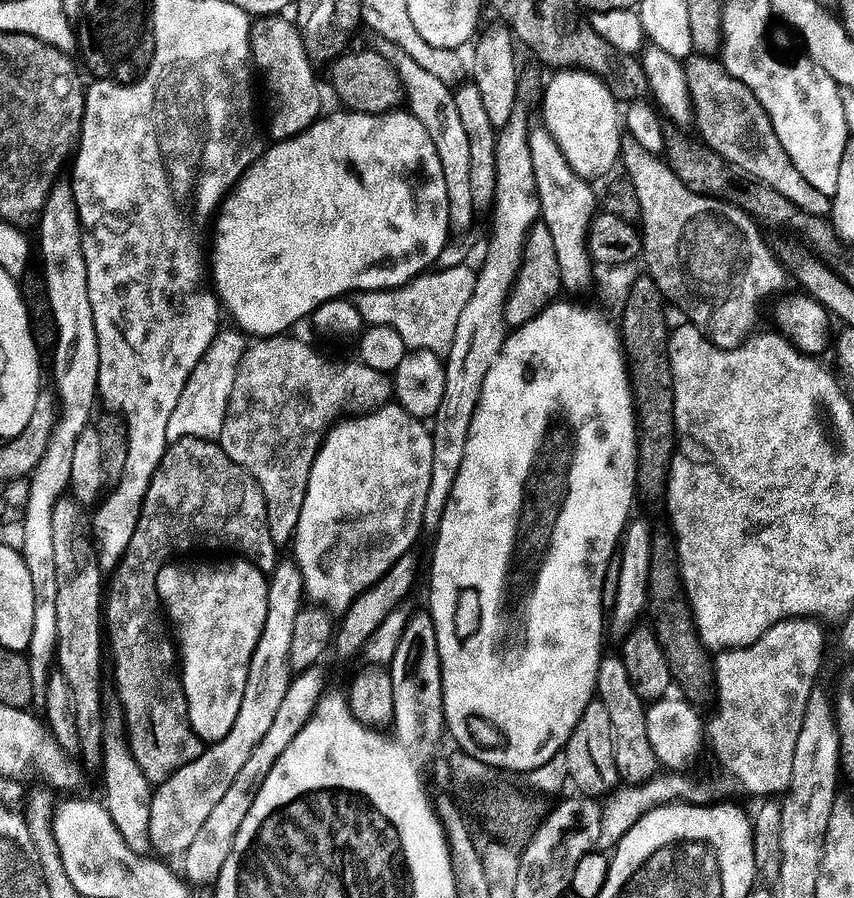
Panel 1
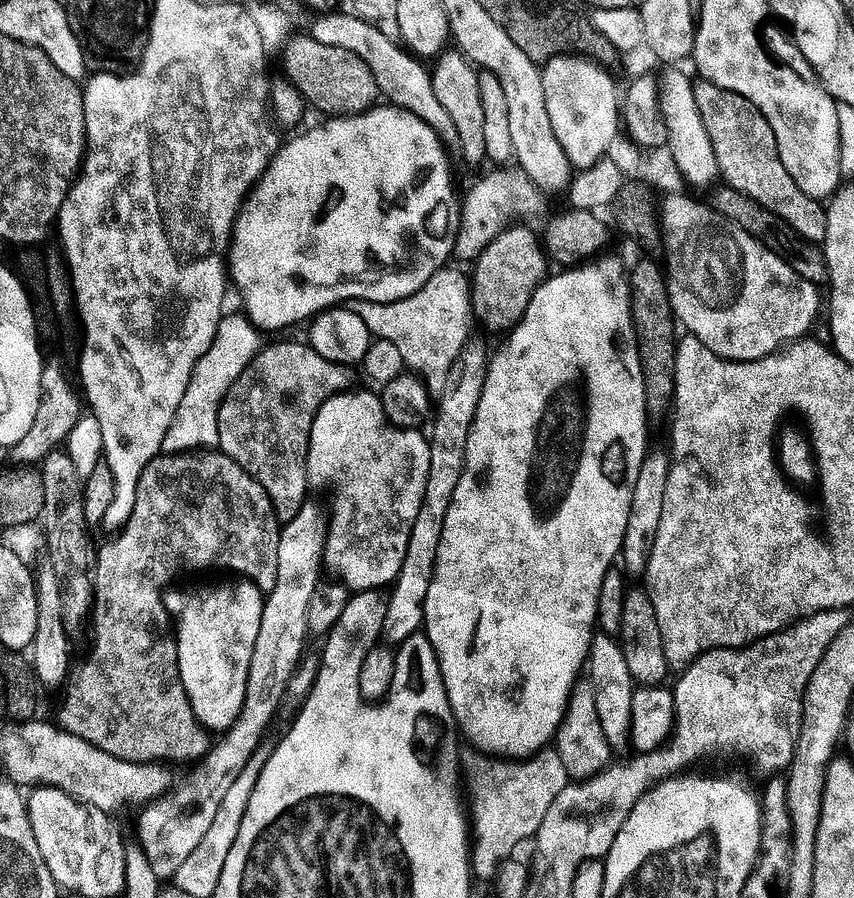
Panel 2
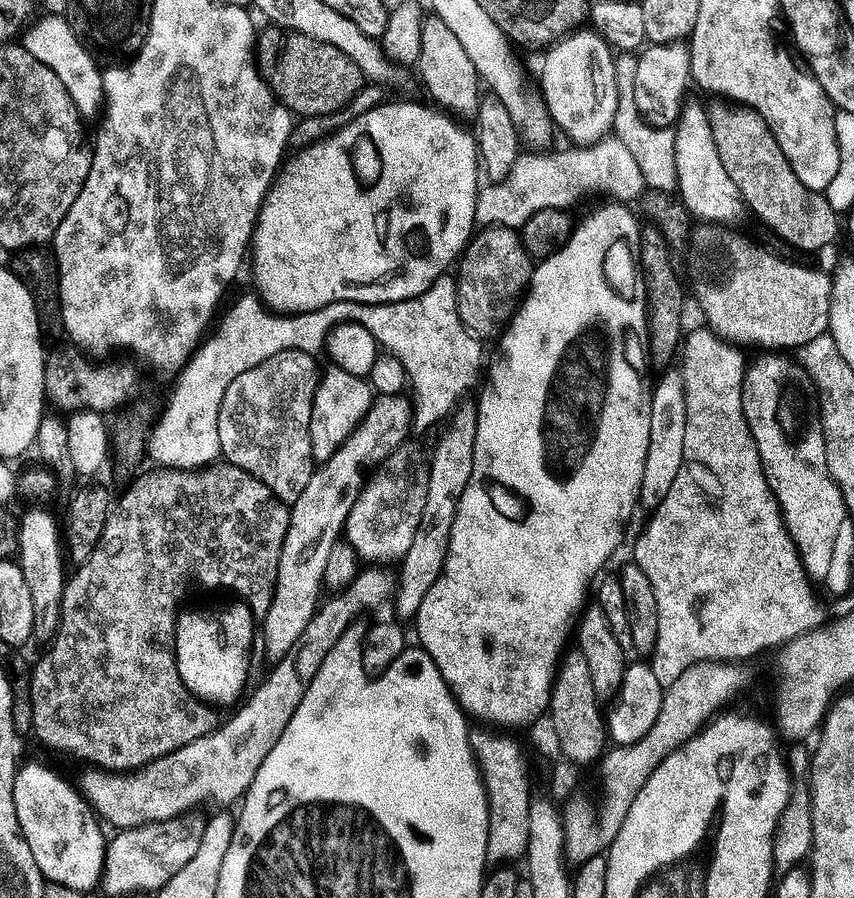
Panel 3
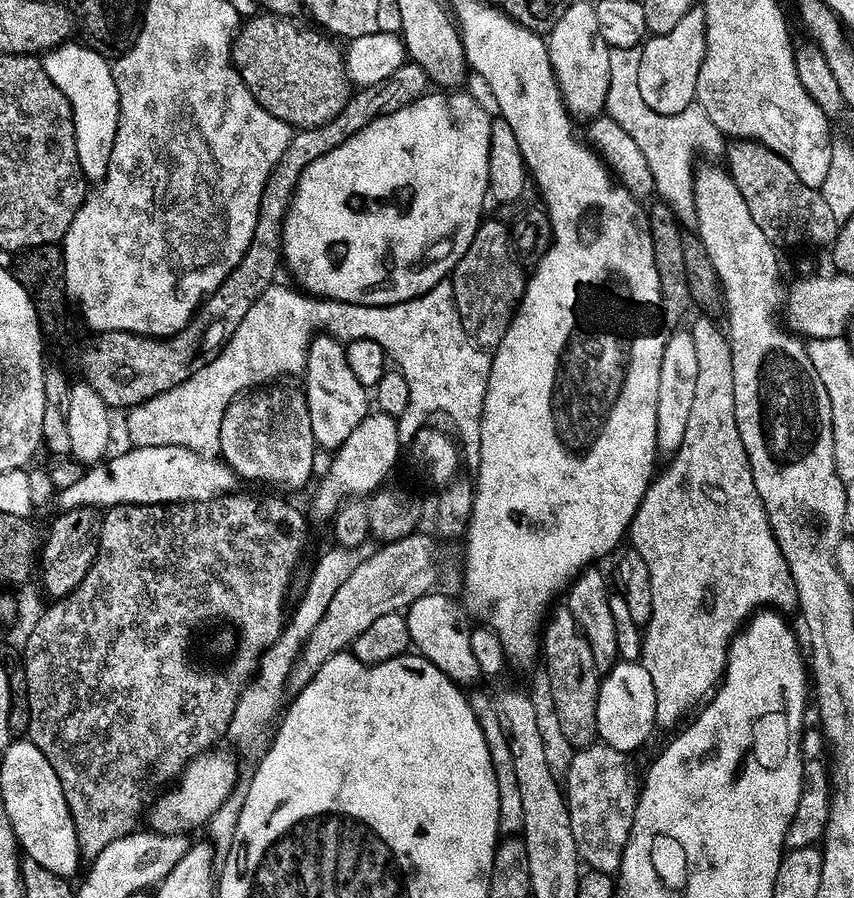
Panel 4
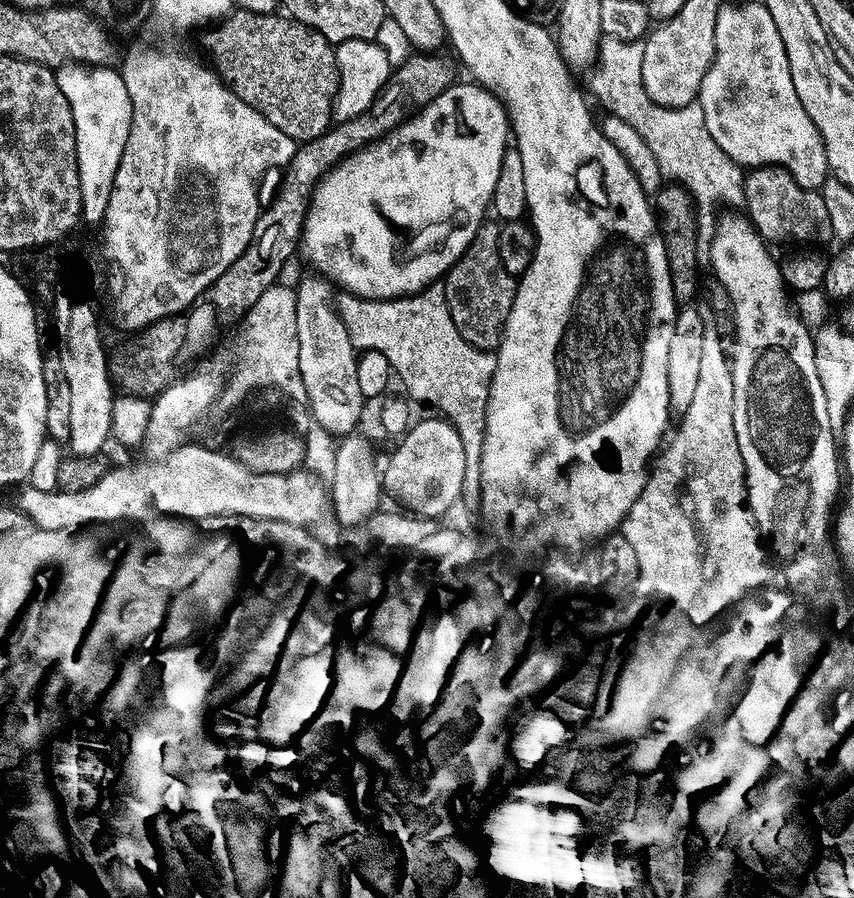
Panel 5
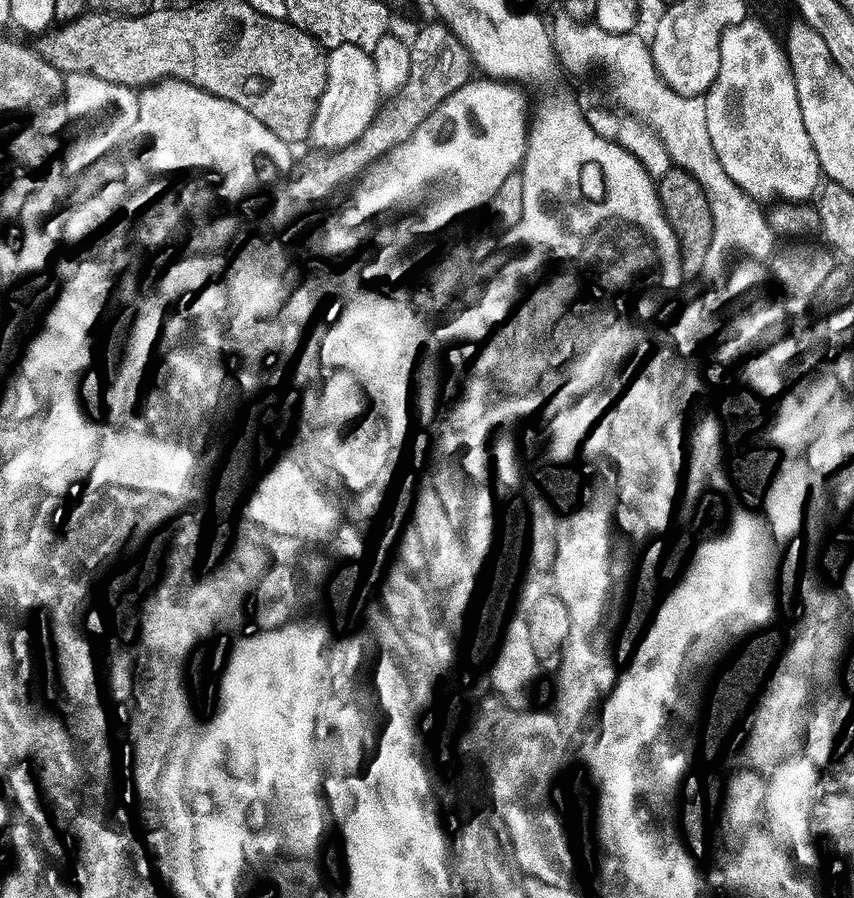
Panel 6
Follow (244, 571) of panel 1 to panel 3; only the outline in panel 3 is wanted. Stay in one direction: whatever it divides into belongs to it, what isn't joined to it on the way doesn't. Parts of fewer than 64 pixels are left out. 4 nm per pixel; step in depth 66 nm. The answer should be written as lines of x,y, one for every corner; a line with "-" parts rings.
232,603
236,604
220,608
217,612
181,611
176,622
176,665
180,677
189,692
209,706
234,703
243,694
248,684
248,671
252,668
252,643
258,640
258,622
247,604

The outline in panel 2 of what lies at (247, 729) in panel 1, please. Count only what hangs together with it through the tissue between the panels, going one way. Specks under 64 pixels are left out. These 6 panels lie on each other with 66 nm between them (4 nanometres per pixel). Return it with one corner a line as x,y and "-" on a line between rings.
308,502
305,504
304,508
298,514
293,521
285,523
283,525
281,534
280,534
280,545
278,546
278,582
274,586
274,590
270,593
267,593
264,609
262,610
262,630
258,630
258,642
254,646
254,658
250,662
250,678
248,679
248,685
246,686
246,702
242,706
242,714
234,722
234,726
226,733
223,733
222,739
224,740
215,745
209,751
208,755
203,759
203,762
199,765
201,767
197,770
196,776
192,776
184,785
176,786
172,789
169,794
161,797
155,802
147,805
139,814
140,816
140,839
138,839
138,845
141,850
144,852
146,858
149,859
150,866
153,867
153,872
159,878
175,878
178,874
178,870
182,870
182,865
185,864
186,858
190,858
190,854
194,854
194,850
202,842
202,838
206,838
207,831
210,830
210,825
214,823
214,818
218,814
218,806
222,806
222,798
226,798
227,792
230,790
230,786
234,786
234,782
238,778
238,774
241,773
241,770
248,765
249,760
252,758
252,755
256,753
256,749
261,747
262,741
260,740
264,736
264,731
267,730
272,718
276,714
276,710
280,706
280,702
285,700
286,693
288,691
288,683
292,678
292,675
296,672
298,665
301,663
302,657
305,655
306,650
304,650
304,638
308,638
310,631
307,624
307,611
310,609
310,600
313,598
316,589
322,583
322,576
320,576
320,568
322,572
322,563
324,561
324,547
328,541
328,522
329,517
326,515
325,509
324,512
319,508
318,505
313,504
313,502

